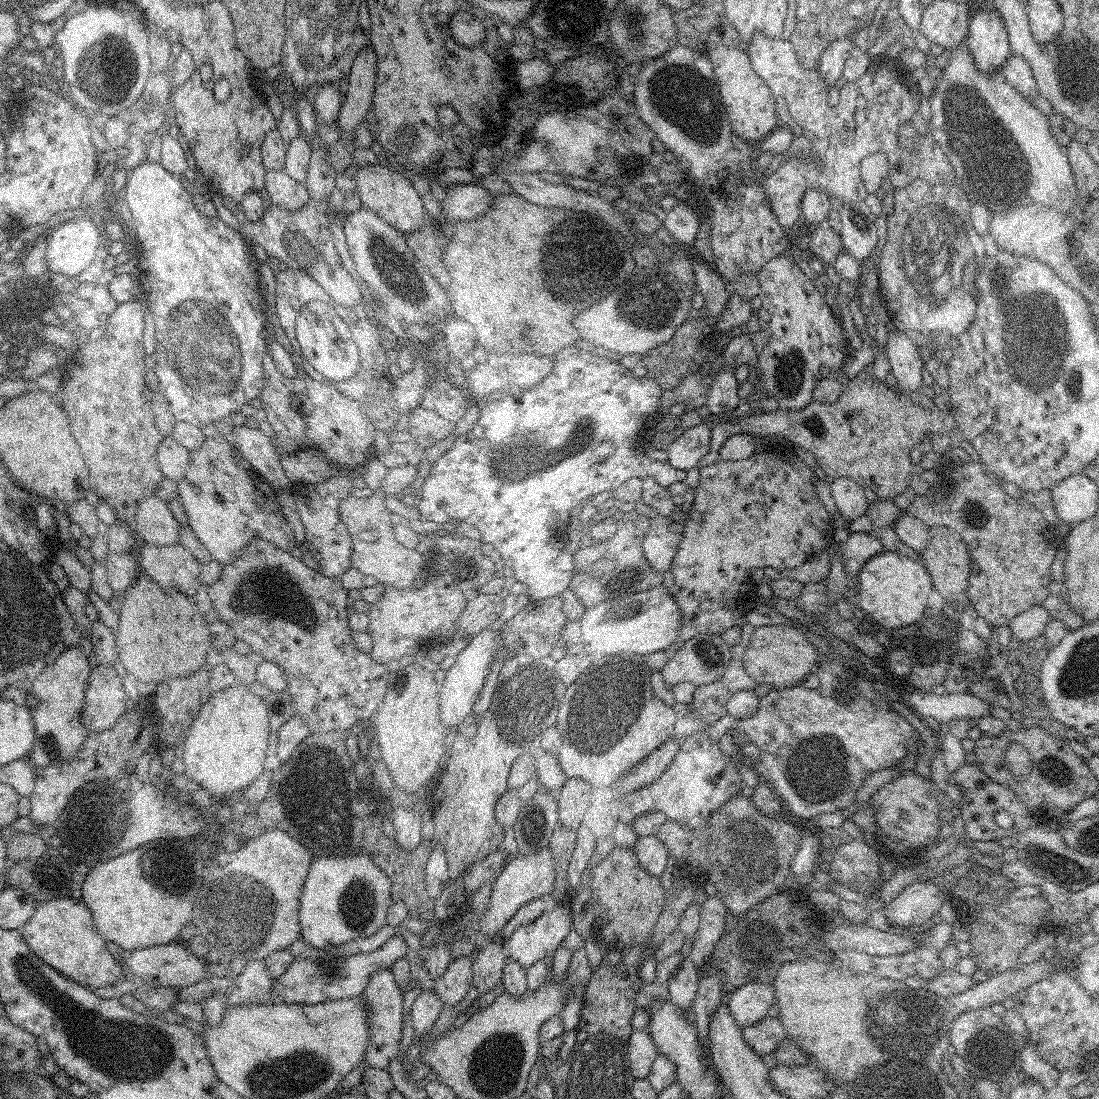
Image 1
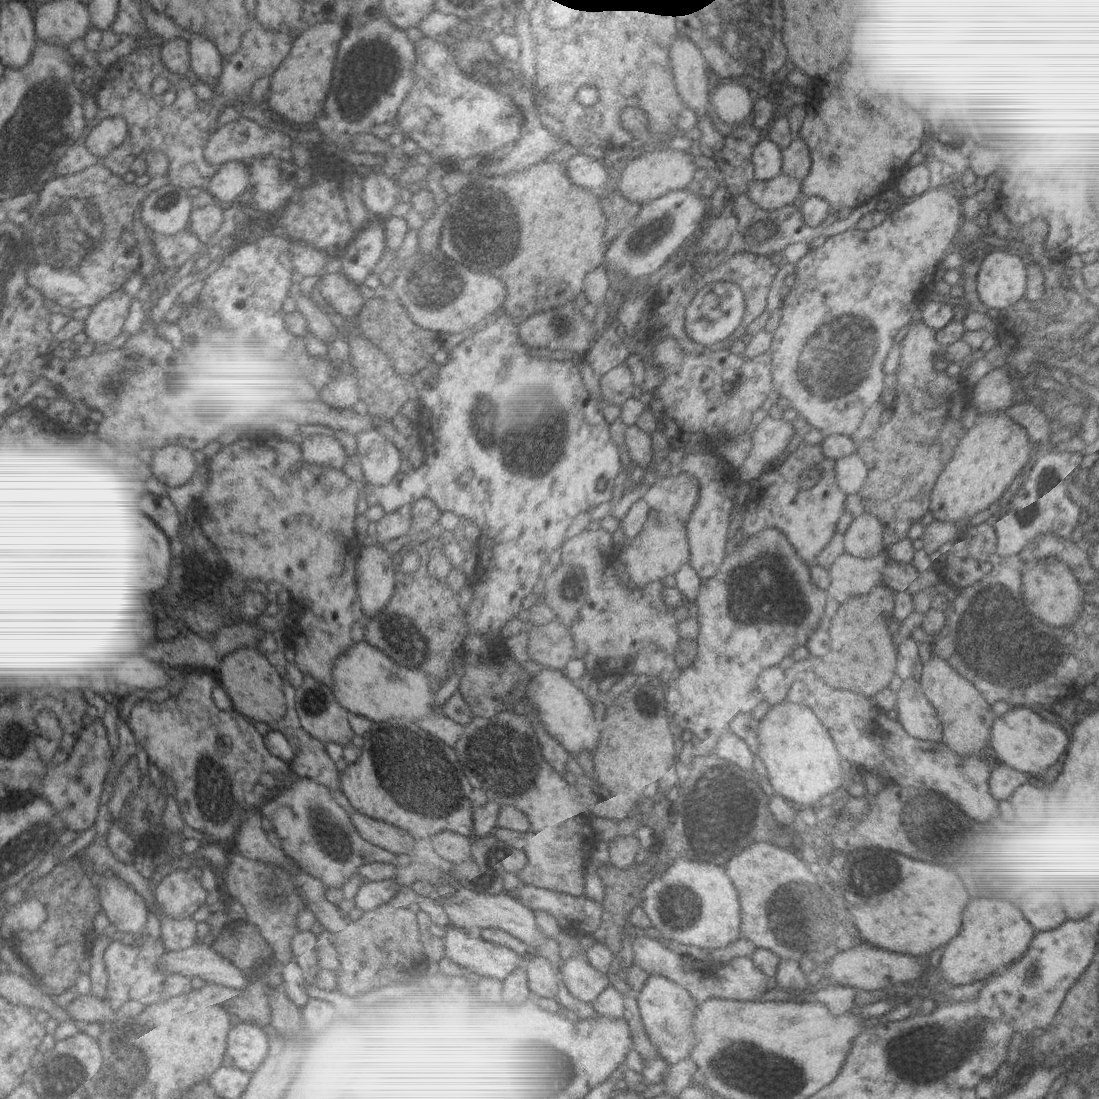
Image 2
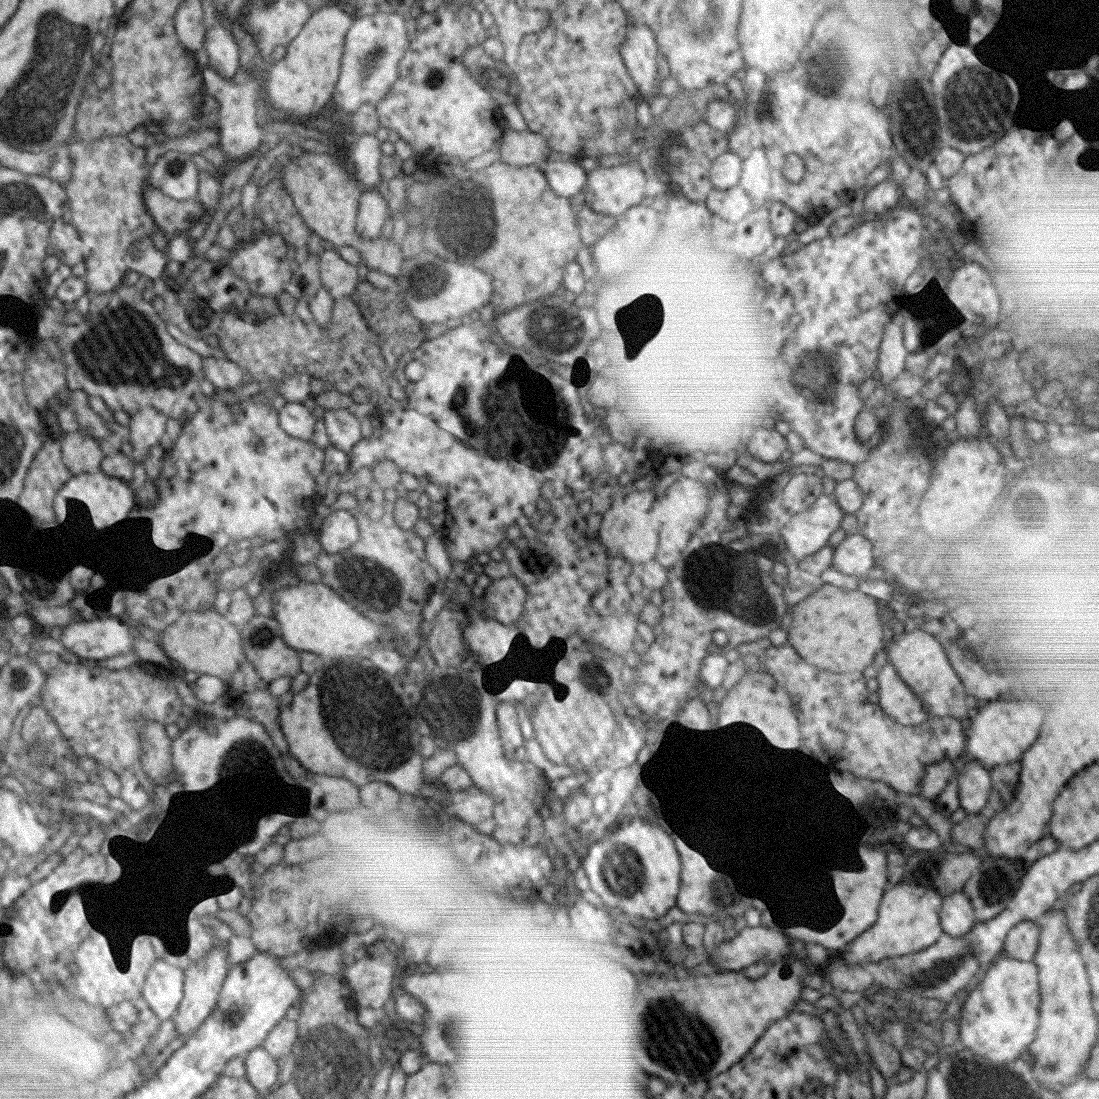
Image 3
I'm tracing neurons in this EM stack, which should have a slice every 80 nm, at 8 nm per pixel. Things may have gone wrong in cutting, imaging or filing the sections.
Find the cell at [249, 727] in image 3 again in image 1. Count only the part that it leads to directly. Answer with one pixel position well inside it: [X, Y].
[698, 783]

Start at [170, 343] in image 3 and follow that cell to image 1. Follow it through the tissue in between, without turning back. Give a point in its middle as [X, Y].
[867, 440]

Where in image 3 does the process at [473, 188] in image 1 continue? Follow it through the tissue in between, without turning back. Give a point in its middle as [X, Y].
[565, 178]

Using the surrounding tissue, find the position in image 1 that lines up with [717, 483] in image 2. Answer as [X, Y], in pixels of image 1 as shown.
[315, 501]

